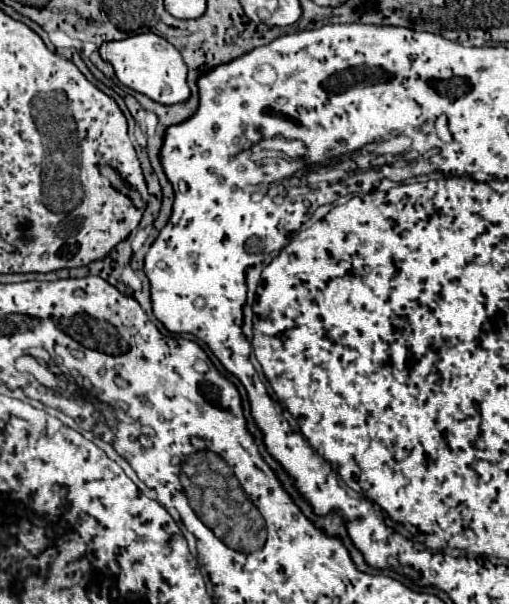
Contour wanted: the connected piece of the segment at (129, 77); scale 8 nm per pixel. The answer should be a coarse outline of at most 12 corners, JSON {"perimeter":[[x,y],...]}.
{"perimeter":[[155,33],[99,47],[125,87],[157,103],[189,97],[179,51]]}

